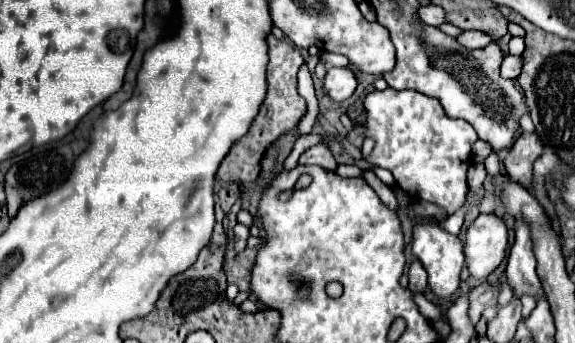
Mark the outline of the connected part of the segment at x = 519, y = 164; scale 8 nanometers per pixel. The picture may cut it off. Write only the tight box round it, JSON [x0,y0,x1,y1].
[504,134,542,192]

